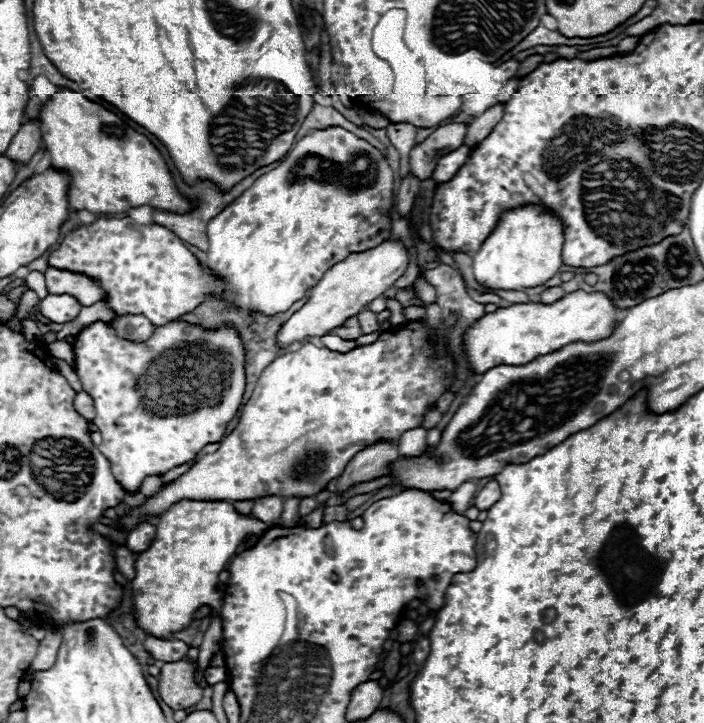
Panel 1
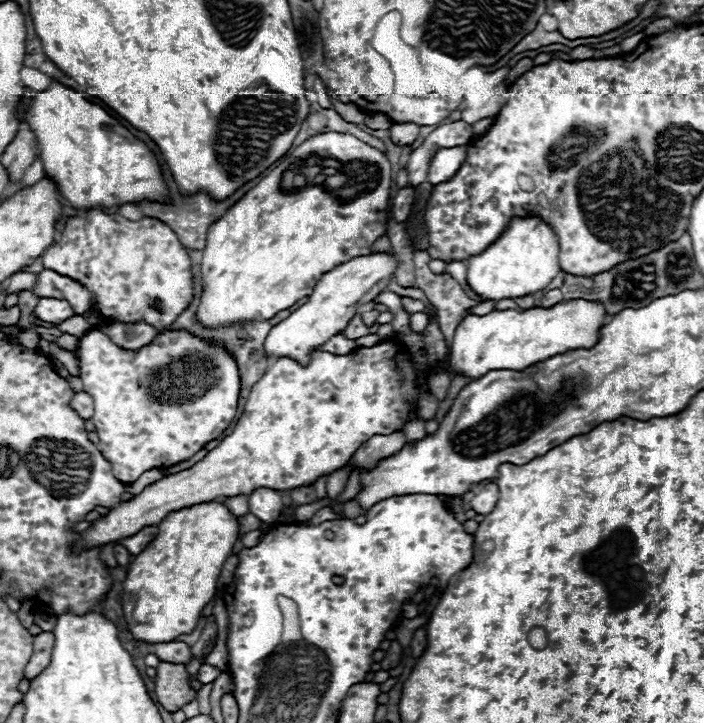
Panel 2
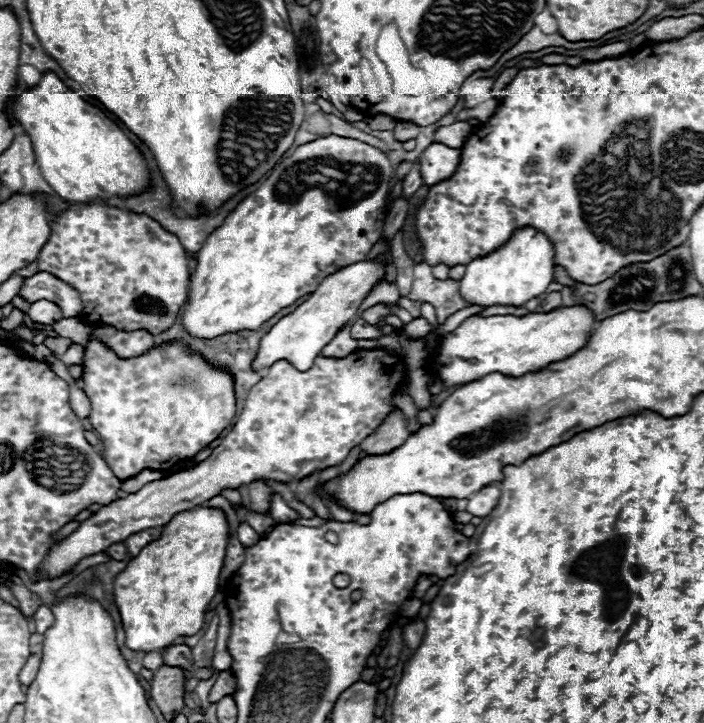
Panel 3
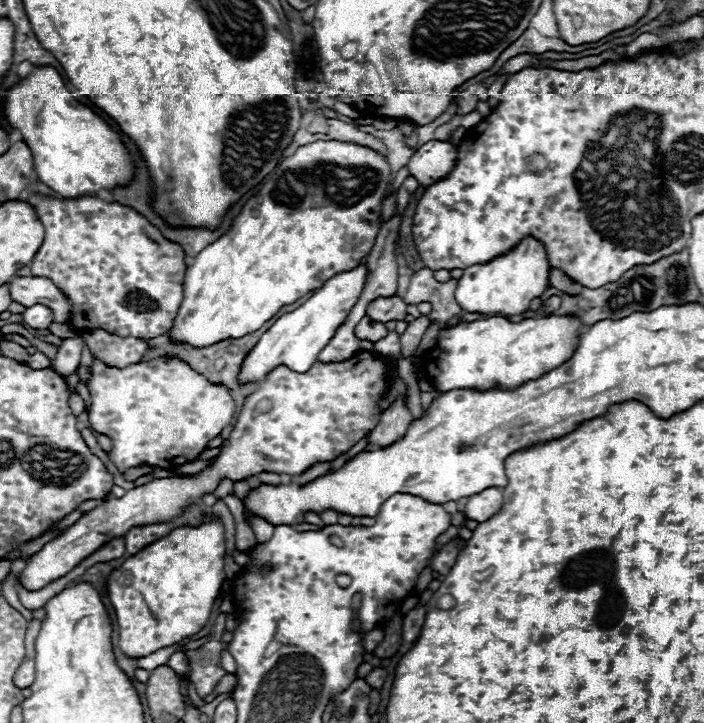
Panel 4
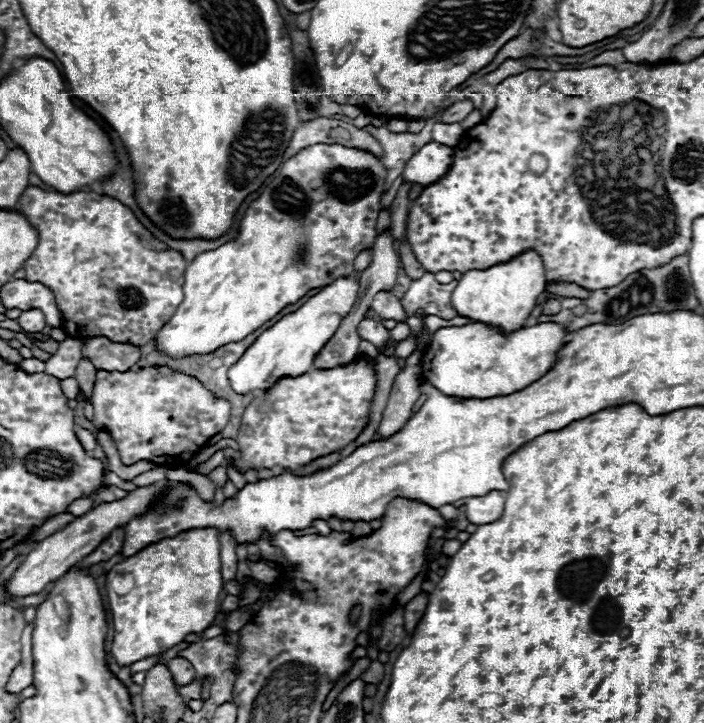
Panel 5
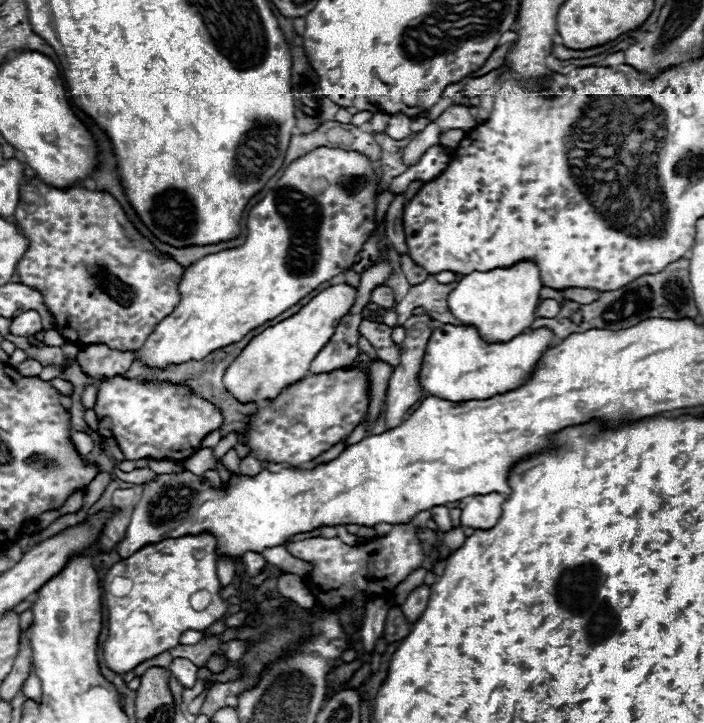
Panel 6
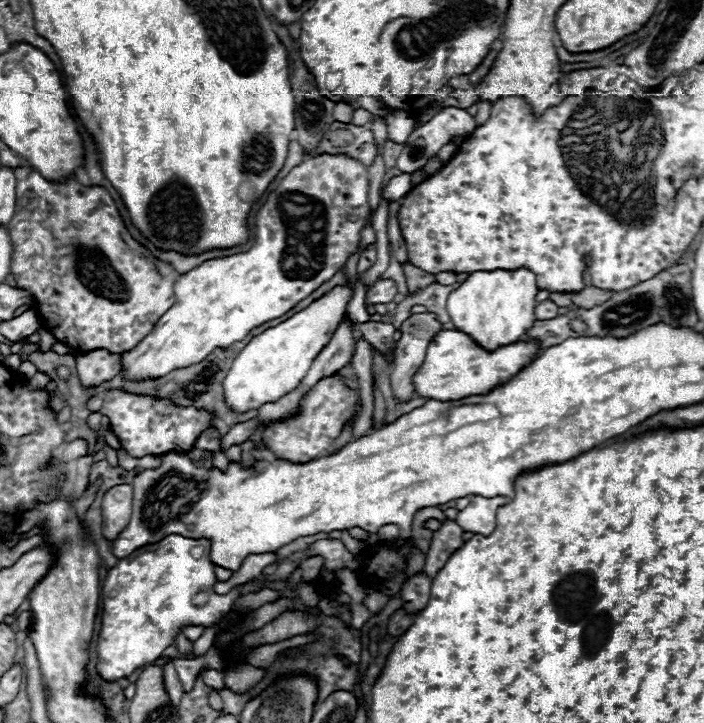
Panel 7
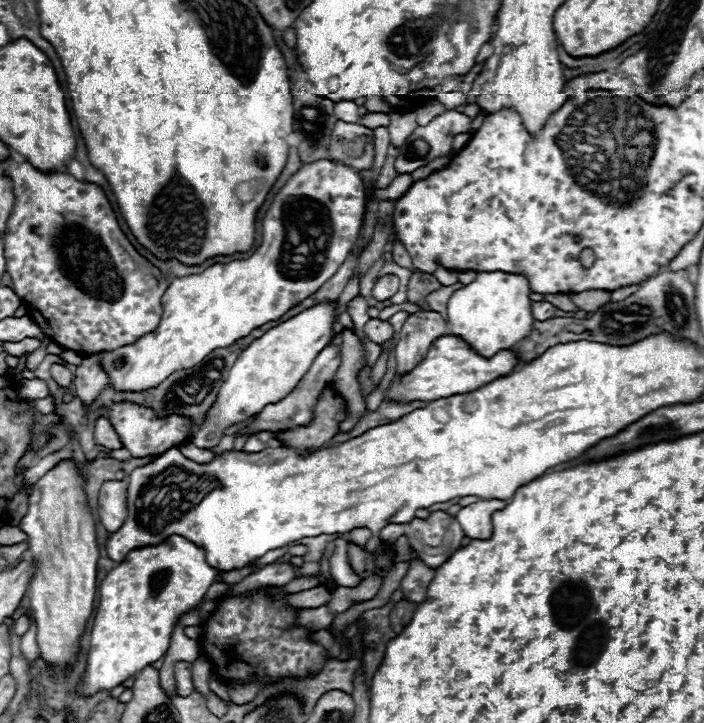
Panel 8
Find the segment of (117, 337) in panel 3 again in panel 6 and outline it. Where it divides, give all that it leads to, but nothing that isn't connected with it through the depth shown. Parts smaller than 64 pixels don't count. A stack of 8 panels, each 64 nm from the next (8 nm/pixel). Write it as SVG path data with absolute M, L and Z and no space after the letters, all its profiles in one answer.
M84 346L78 352L76 358L78 366L82 372L90 378L112 378L116 374L124 374L132 362L134 362L134 352L120 352L120 350L110 350L108 346Z

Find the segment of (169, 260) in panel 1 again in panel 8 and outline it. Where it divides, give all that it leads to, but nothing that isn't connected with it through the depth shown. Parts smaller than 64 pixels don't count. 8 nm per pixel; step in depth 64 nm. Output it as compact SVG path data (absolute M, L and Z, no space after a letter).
M12 158L2 162L2 170L12 180L16 196L14 214L4 232L6 272L14 282L12 290L26 304L36 326L62 348L78 354L126 346L154 330L162 316L160 298L168 282L134 262L140 258L136 258L136 250L120 230L102 188L92 182L80 182L66 172L42 172L28 162L14 162Z

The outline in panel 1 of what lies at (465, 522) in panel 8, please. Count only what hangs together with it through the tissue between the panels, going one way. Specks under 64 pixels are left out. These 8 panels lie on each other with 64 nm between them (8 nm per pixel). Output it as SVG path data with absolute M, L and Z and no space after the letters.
M492 480L480 490L480 494L474 498L472 506L476 506L478 510L488 510L498 502L498 498L500 498L500 486L496 480Z

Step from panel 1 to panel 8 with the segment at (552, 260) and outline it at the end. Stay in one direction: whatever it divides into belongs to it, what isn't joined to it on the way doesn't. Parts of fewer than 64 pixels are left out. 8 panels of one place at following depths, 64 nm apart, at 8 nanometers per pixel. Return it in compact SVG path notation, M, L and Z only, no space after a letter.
M478 272L476 280L456 290L448 302L450 334L460 336L476 354L492 358L502 350L514 348L532 330L534 316L530 312L528 280L518 274Z

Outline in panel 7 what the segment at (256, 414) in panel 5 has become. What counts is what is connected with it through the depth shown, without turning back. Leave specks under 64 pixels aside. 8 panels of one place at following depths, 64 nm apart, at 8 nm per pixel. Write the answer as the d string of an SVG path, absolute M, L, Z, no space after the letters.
M334 374L330 378L324 378L302 400L300 416L276 422L272 426L266 426L264 434L262 434L262 442L278 458L286 458L286 460L292 460L292 462L308 462L308 460L316 458L320 452L328 450L330 442L340 436L340 430L342 430L344 422L352 416L354 404L358 400L360 400L358 394L350 392L344 386L344 382L338 374Z

